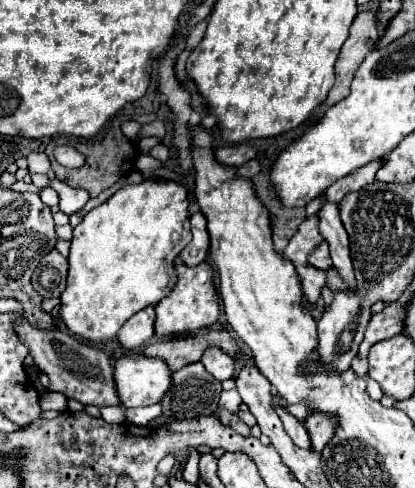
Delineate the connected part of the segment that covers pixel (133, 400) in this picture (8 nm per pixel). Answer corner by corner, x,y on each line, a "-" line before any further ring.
127,352
115,362
115,382
117,382
117,394
123,408
131,406
149,406
161,402
163,394
171,386
171,370
167,364
159,358
147,358
141,352

